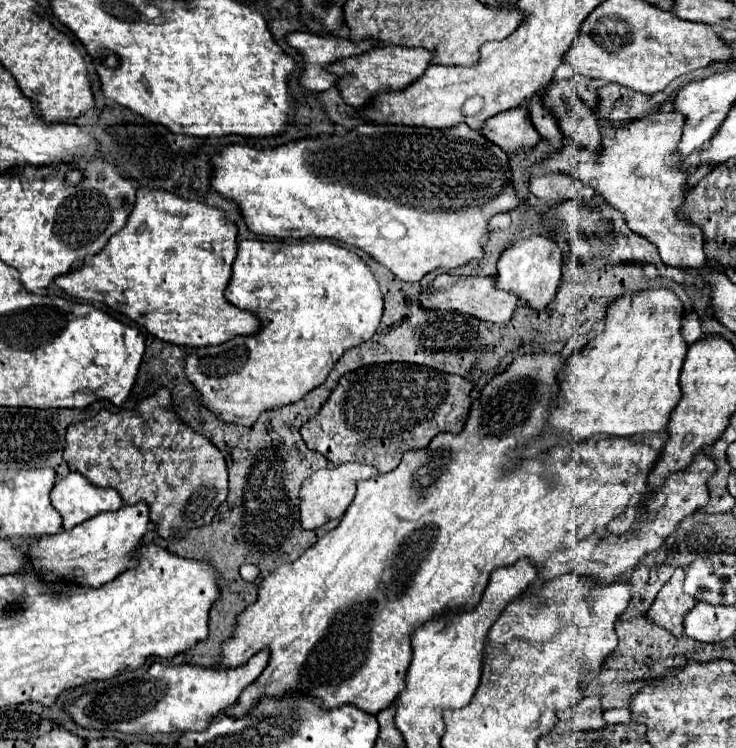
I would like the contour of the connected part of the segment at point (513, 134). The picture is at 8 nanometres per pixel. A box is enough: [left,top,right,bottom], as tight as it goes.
[482,105,540,151]

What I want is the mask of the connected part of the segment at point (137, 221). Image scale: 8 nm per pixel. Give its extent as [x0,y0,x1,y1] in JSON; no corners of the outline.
[56,189,260,349]

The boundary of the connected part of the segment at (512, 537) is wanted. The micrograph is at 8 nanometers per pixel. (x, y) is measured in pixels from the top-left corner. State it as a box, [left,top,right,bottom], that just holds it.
[218,353,716,717]

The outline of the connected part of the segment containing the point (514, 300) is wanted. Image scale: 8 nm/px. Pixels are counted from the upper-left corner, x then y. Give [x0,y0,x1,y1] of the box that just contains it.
[420,275,518,323]

